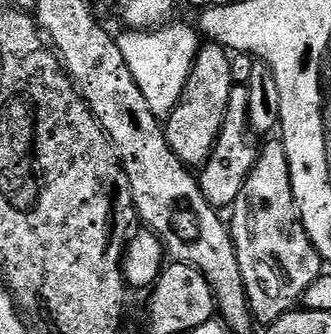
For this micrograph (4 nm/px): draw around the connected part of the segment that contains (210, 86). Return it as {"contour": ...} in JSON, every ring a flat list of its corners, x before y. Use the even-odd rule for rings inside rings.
{"contour":[[206,42,198,49,188,82,178,99,178,105,164,120,166,141,180,158,180,162,191,170,201,169,218,141,220,130,224,126,224,114,228,110,228,98,236,87,234,68,230,65,231,53,222,45]]}

